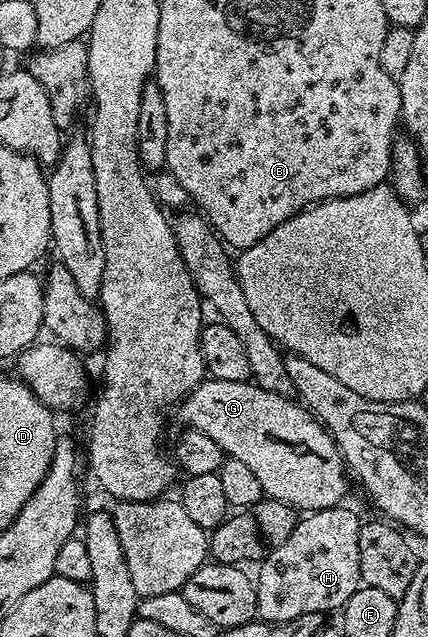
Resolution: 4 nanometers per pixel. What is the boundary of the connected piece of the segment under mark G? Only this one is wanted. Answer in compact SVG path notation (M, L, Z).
M204 378L186 398L179 401L177 411L179 411L180 425L201 430L201 434L209 434L209 438L213 438L213 442L217 442L217 446L221 446L221 450L230 457L230 459L236 460L237 462L245 462L245 466L249 466L249 470L253 470L253 474L257 474L257 482L261 482L264 493L266 493L270 499L285 502L291 505L292 508L302 510L304 513L316 512L322 508L333 508L344 503L343 495L347 492L347 476L349 480L349 472L344 465L343 456L339 452L339 447L336 446L335 440L330 432L303 407L302 403L296 402L292 397L273 394L269 390L257 386L254 382L221 381Z

